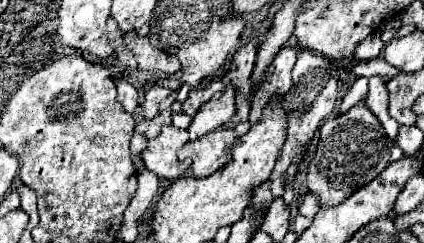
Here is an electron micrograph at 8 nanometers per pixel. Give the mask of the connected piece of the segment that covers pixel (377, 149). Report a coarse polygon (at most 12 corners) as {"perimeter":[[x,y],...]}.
{"perimeter":[[356,104],[320,128],[306,190],[320,208],[374,180],[394,142]]}

